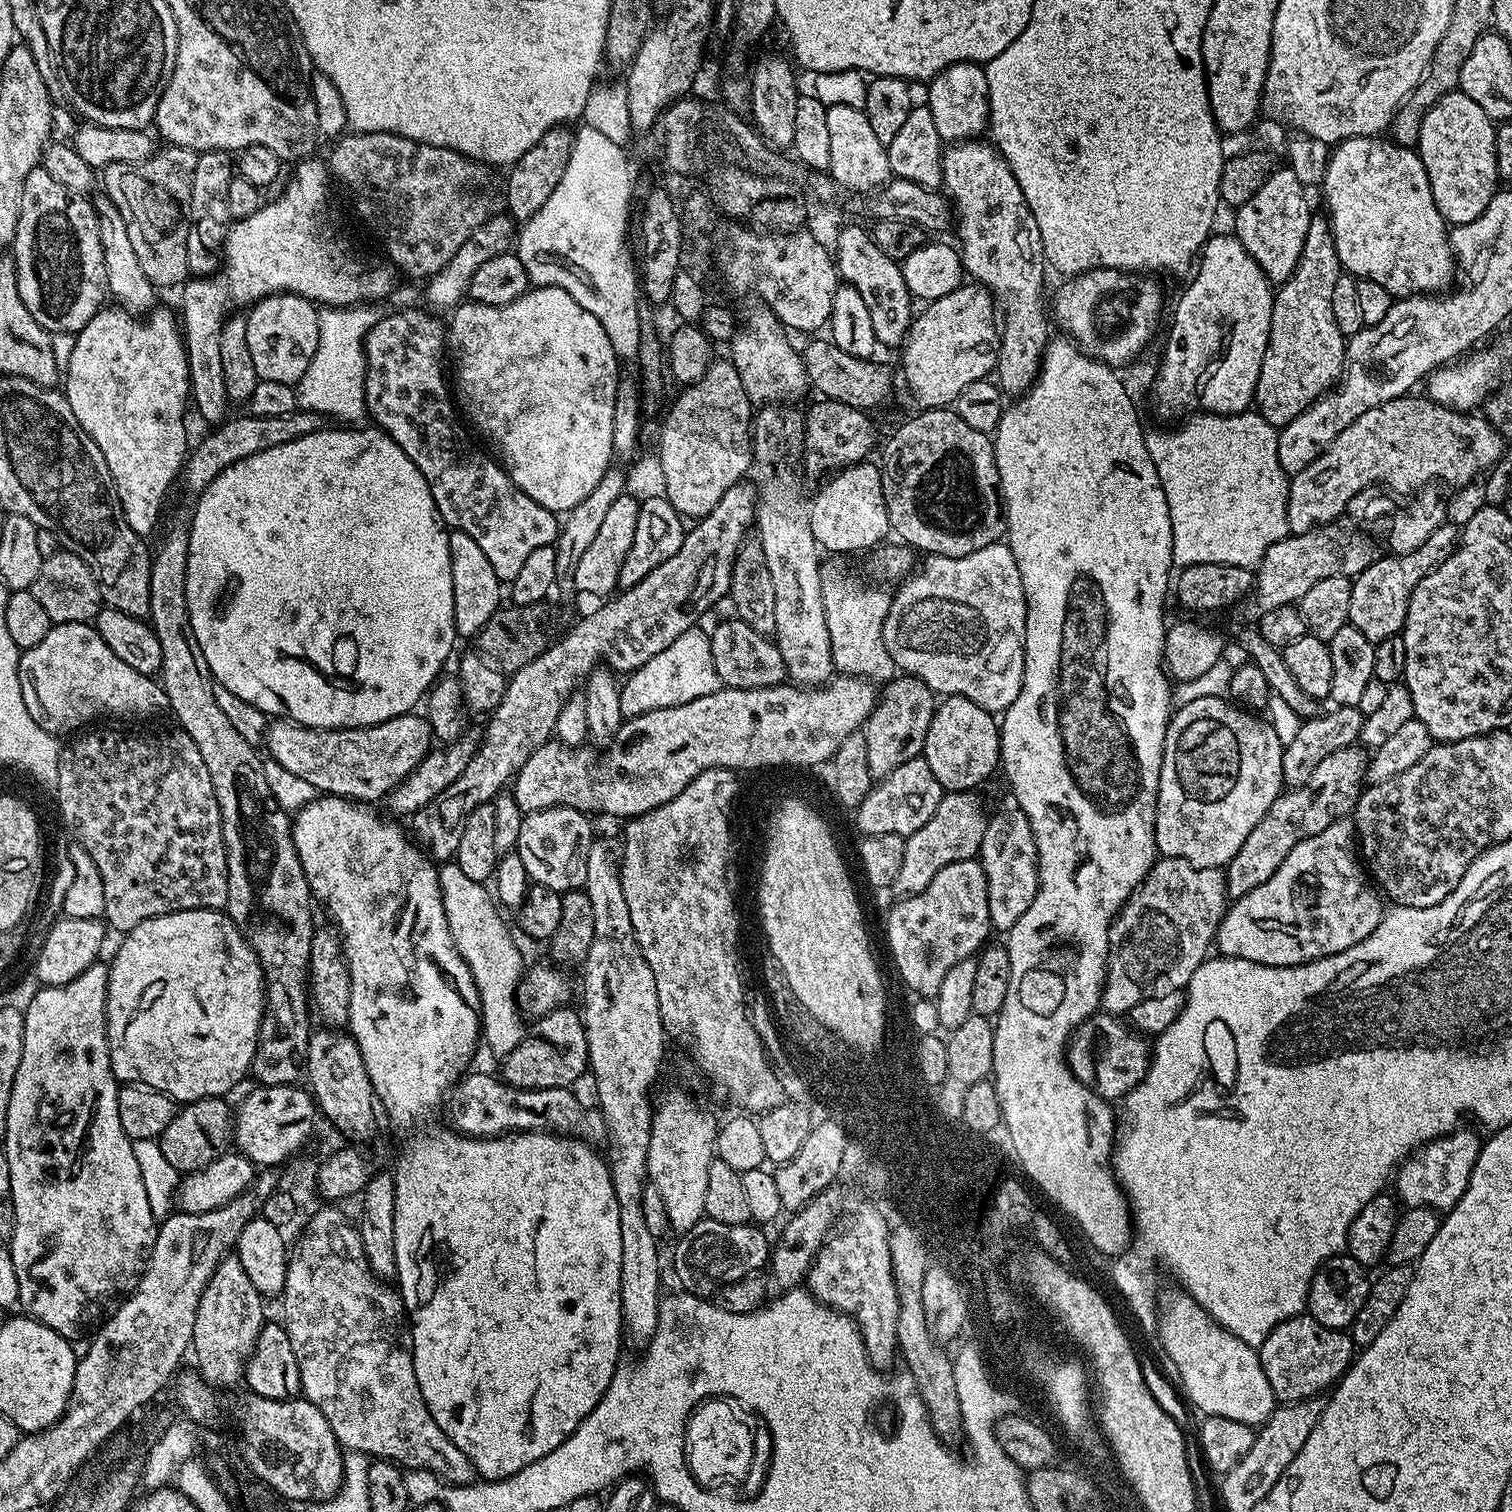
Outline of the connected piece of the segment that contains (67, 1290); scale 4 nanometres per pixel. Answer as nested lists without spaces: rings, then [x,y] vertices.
[[[94,963],[70,982],[58,986],[40,986],[37,989],[28,1008],[23,1009],[22,1062],[18,1062],[18,1074],[14,1074],[14,1086],[10,1090],[10,1110],[6,1114],[6,1134],[2,1138],[2,1150],[10,1162],[11,1200],[17,1215],[10,1247],[18,1278],[19,1307],[38,1322],[50,1326],[50,1330],[58,1335],[75,1338],[82,1335],[88,1327],[91,1329],[117,1301],[127,1297],[135,1289],[146,1267],[146,1257],[156,1241],[158,1218],[150,1210],[146,1186],[142,1183],[142,1170],[138,1170],[138,1162],[134,1159],[132,1140],[126,1130],[122,1130],[122,1122],[118,1122],[118,1081],[110,1066],[108,1026],[104,1022],[108,997],[108,964]]]

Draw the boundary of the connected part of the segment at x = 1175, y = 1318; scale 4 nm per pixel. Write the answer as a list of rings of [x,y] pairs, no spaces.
[[[1187,1294],[1172,1296],[1158,1316],[1160,1340],[1170,1363],[1180,1375],[1188,1400],[1204,1416],[1230,1418],[1240,1424],[1259,1426],[1270,1418],[1278,1401],[1262,1370],[1260,1353],[1209,1316],[1206,1309]]]

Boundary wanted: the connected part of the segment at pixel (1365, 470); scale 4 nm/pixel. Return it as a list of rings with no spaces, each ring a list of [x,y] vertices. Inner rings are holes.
[[[1416,395],[1399,396],[1366,410],[1320,456],[1291,477],[1289,533],[1309,532],[1321,524],[1339,521],[1348,503],[1371,484],[1385,484],[1389,488],[1385,489],[1397,497],[1423,493],[1425,484],[1404,480],[1404,468],[1477,468],[1481,474],[1495,469],[1500,455],[1506,451],[1506,440],[1488,419],[1480,414],[1442,408],[1427,395]]]

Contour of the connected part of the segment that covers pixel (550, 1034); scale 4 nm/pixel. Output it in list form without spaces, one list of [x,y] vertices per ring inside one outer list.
[[[572,1006],[556,1008],[555,1011],[539,1017],[531,1029],[525,1031],[521,1040],[516,1041],[514,1050],[503,1057],[504,1072],[502,1079],[505,1084],[513,1084],[516,1088],[566,1088],[575,1085],[580,1075],[589,1071],[586,1030],[581,1020],[581,1013]]]

